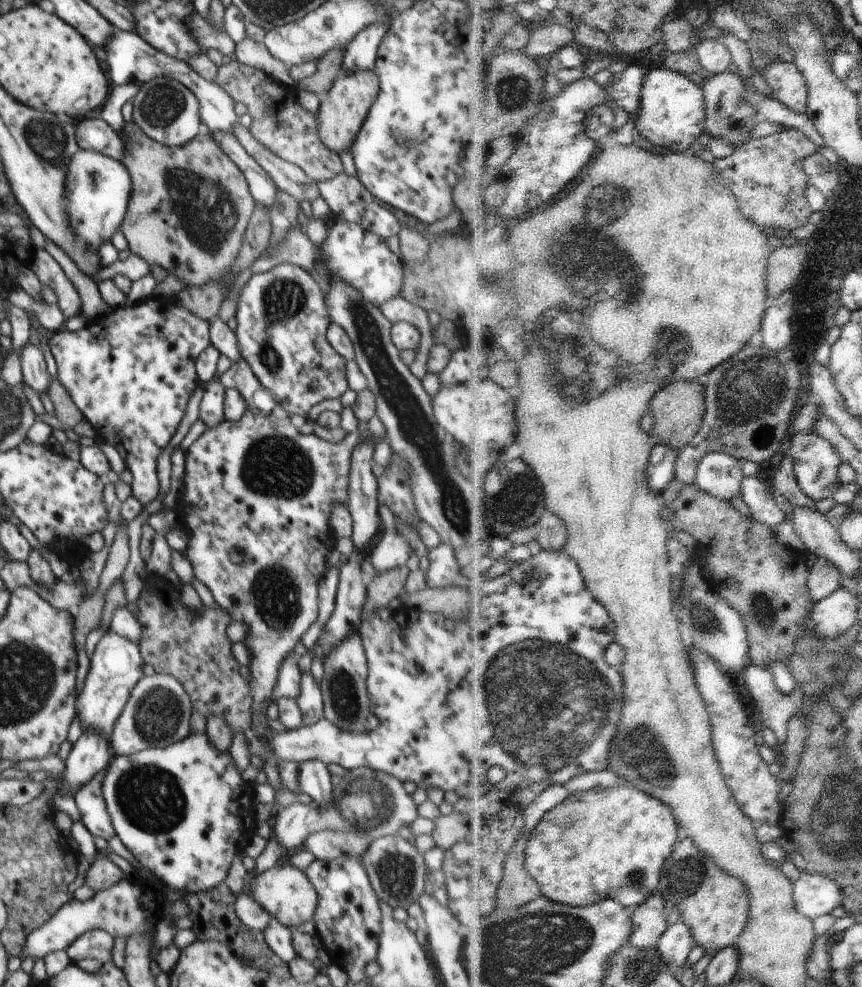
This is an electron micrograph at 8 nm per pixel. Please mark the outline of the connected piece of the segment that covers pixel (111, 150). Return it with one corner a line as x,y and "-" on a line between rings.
100,118
80,120
75,126
75,140
80,149
106,154
116,161
123,158
123,140

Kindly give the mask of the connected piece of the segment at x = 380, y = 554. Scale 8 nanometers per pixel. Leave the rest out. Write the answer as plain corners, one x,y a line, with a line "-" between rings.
394,528
382,532
382,539
368,555
367,559
372,563
376,574
405,566
411,557
412,549
404,537
397,533

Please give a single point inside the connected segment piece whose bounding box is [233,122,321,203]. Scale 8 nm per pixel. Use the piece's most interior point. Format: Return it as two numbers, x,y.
289,178

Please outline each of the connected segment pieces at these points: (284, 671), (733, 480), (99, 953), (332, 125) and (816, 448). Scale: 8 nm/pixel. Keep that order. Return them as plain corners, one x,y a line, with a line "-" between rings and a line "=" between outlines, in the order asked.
292,650
282,660
271,695
272,702
277,702
282,698
295,700
298,697
301,682
301,671
298,666
298,659
299,657
=
713,451
701,461
696,484
705,492
730,501
741,494
745,479
742,460
=
103,929
87,931
76,938
65,951
74,964
86,958
98,960
104,964
112,961
111,951
114,938
=
356,69
341,72
333,81
325,98
320,100
317,118
317,134
320,141
333,152
340,153
354,141
359,132
368,110
376,101
379,92
379,81
372,69
=
818,432
798,433
794,436
793,448
788,452
796,460
796,471
801,488
814,500
821,501
833,498
840,490
841,479
839,469
846,463
838,453
838,450
822,437

